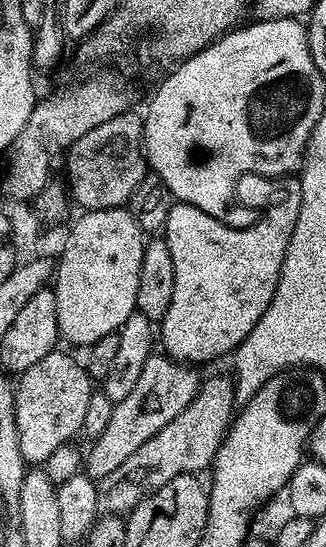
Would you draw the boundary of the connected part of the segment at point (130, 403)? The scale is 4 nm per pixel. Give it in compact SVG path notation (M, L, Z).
M164 353L150 355L131 393L127 393L123 401L114 403L107 429L103 429L103 433L99 433L99 437L88 444L89 451L87 447L83 455L84 474L94 481L102 481L108 475L118 474L123 461L127 461L135 449L151 441L151 437L155 437L155 433L159 433L167 421L175 421L175 417L196 397L203 382L202 376L197 376L193 371L196 370L192 366L174 363Z

